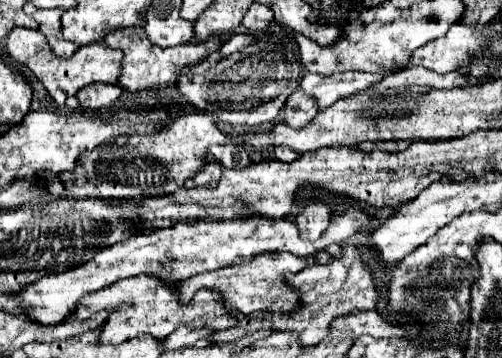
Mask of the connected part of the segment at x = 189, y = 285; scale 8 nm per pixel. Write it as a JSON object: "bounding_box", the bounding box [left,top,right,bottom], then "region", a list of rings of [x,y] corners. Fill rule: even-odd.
{"bounding_box":[181,252,306,316],"region":[[[265,252],[253,257],[245,264],[219,268],[215,272],[203,272],[203,274],[183,280],[183,302],[181,304],[187,304],[197,290],[213,288],[213,290],[225,292],[223,302],[227,302],[225,304],[227,308],[231,306],[233,310],[239,310],[245,316],[251,316],[257,310],[291,312],[291,310],[295,310],[295,302],[299,302],[299,298],[295,298],[295,290],[287,290],[287,284],[283,282],[283,278],[285,278],[286,272],[297,273],[306,266],[305,258],[299,258],[289,252]],[[271,266],[275,266],[275,268],[271,268]]]}

